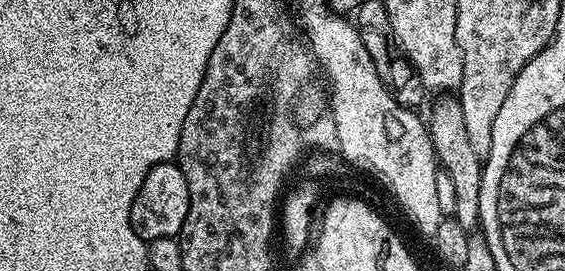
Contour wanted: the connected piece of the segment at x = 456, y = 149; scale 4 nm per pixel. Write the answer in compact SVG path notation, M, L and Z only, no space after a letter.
M441 94L436 97L433 109L427 115L429 137L433 143L433 153L437 156L437 163L451 176L455 185L456 201L452 219L463 226L463 230L472 233L478 227L479 190L483 186L483 157L475 154L470 139L467 138L467 125L463 122L463 106L460 99L453 94Z

